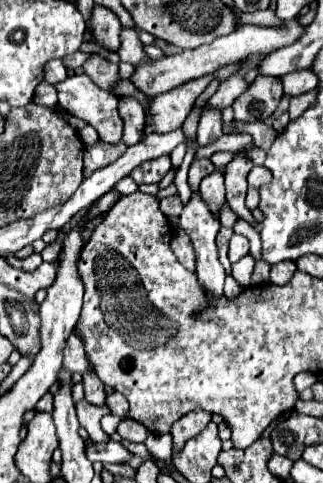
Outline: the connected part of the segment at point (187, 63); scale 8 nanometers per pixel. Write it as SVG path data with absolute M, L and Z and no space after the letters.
M283 20L281 26L255 26L255 24L241 24L231 34L215 38L211 44L199 46L195 50L183 50L175 56L165 56L161 60L151 60L135 66L135 74L131 82L145 94L145 96L159 96L161 92L167 92L171 88L177 88L185 82L191 82L193 78L203 78L205 74L213 74L213 70L219 70L221 66L243 62L251 56L265 56L279 48L291 46L301 38L305 32L305 26L301 26L297 20Z

